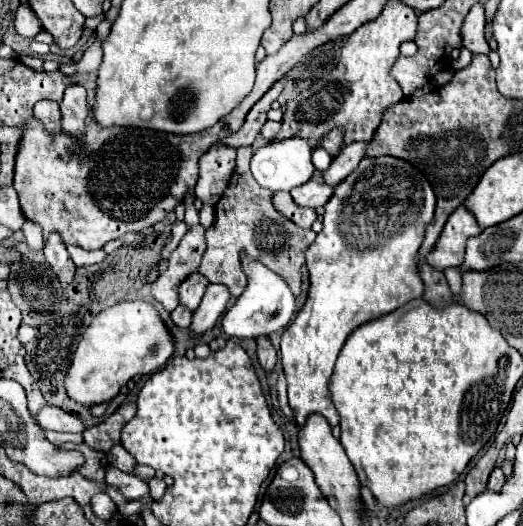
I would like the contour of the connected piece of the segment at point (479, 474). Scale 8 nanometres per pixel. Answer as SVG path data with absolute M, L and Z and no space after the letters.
M494 440L492 446L488 448L488 452L472 466L472 470L466 474L464 482L466 482L466 494L464 494L464 504L468 504L474 496L478 496L480 492L486 490L486 482L488 482L488 476L496 464L496 458L498 458L498 452L500 448L504 446L506 440Z

